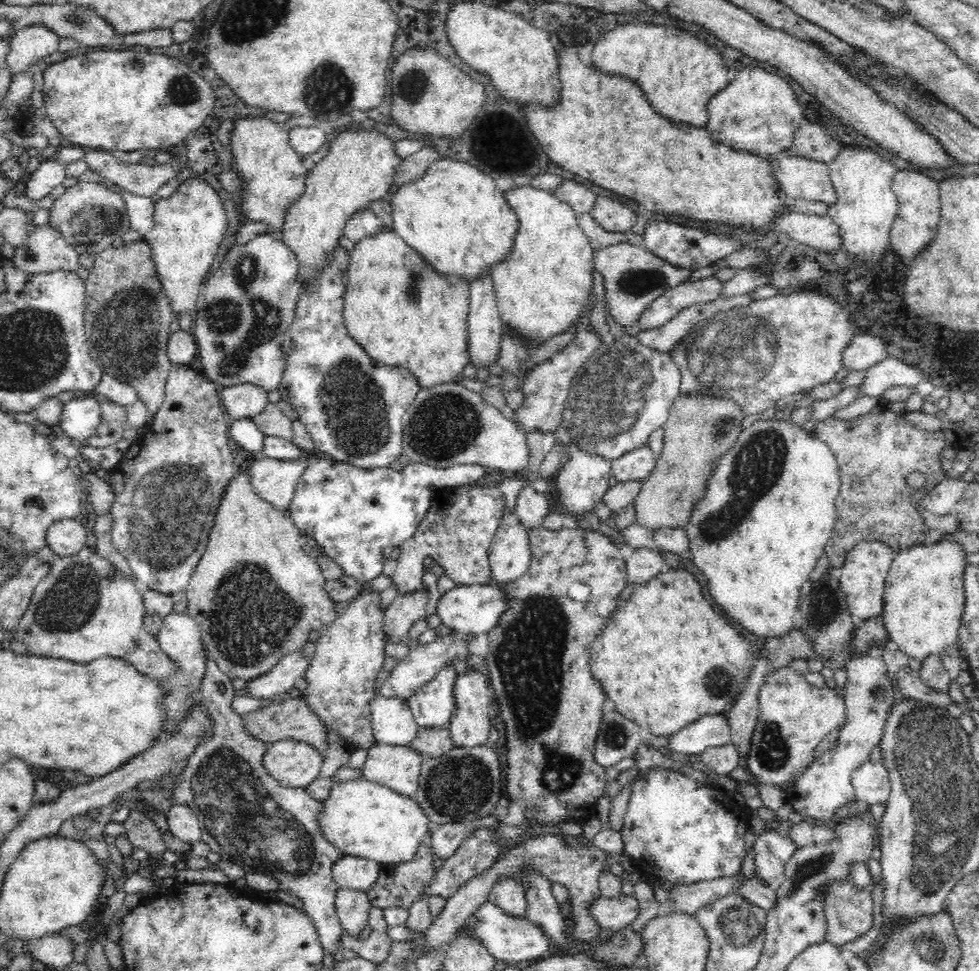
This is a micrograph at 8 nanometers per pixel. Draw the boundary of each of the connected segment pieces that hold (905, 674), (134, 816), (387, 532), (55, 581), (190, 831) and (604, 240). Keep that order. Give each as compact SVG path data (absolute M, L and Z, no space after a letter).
M906 666L896 674L901 694L916 702L930 703L938 708L947 709L951 704L957 704L948 693L938 692L926 684L919 671L911 670Z
M132 810L130 818L122 824L124 824L125 829L124 837L132 843L134 848L142 849L150 856L163 854L168 850L159 829L142 812L134 812Z
M310 454L306 470L295 486L289 506L290 520L302 533L310 534L321 554L332 558L344 573L360 583L370 582L382 574L385 561L382 550L388 546L399 547L414 536L435 498L433 486L441 490L470 486L488 471L489 468L479 464L441 469L412 462L400 470L390 467L367 470Z
M96 547L84 553L59 557L50 571L35 588L30 604L14 631L15 638L26 645L29 654L66 659L80 664L90 663L104 656L127 660L136 671L154 680L170 680L176 668L157 641L144 627L145 604L142 588L127 578L110 560L98 553Z
M173 805L166 812L168 831L182 842L194 843L201 840L201 825L197 812L186 805Z
M591 213L577 215L578 222L583 228L586 238L590 241L596 252L601 248L622 242L643 246L643 235L634 234L631 230L626 232L610 232L602 228Z

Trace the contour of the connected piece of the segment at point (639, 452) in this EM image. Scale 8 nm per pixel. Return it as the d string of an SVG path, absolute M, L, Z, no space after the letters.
M646 443L645 446L626 452L620 459L614 459L611 465L615 482L626 483L628 480L643 482L654 470L656 461L654 461L652 450Z

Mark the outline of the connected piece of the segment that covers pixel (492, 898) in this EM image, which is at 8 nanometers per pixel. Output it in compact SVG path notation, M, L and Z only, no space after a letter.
M510 876L500 879L489 893L488 902L492 902L508 915L522 918L526 915L526 896L523 883Z

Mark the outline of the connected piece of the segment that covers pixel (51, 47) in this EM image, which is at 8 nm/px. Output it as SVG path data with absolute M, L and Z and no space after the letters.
M40 22L15 31L10 41L7 63L11 73L18 75L40 58L58 51L60 36Z

